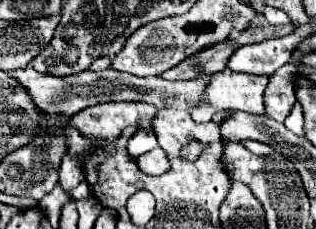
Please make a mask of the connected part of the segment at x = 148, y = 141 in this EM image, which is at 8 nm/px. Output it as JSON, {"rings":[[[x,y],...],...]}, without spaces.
{"rings":[[[153,129],[151,131],[137,131],[131,139],[129,139],[129,143],[127,143],[127,153],[131,155],[131,157],[139,157],[139,155],[143,155],[143,153],[147,153],[147,151],[151,151],[151,149],[155,149],[157,147],[157,139],[155,139],[155,133],[153,133]]]}

